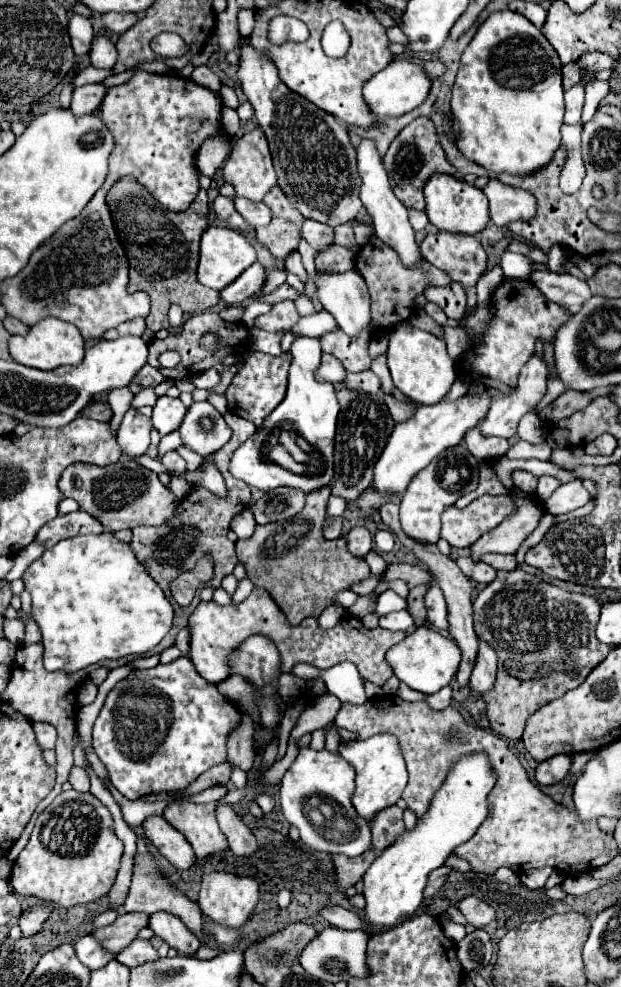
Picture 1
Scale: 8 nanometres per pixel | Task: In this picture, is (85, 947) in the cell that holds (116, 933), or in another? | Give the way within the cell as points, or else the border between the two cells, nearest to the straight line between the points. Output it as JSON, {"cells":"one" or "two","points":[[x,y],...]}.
{"cells":"two","points":[[92,934],[107,950],[114,952],[116,955]]}

